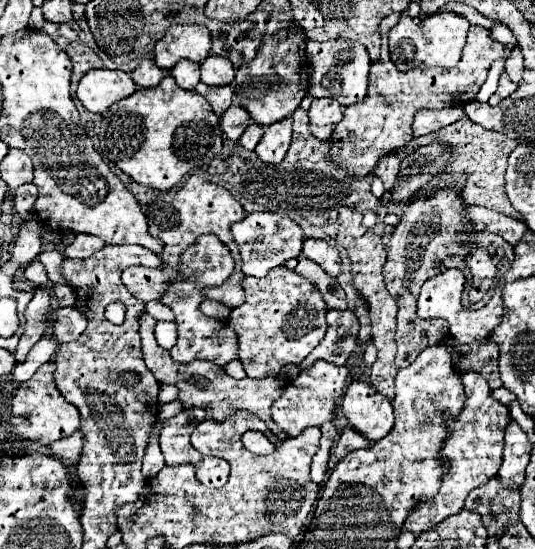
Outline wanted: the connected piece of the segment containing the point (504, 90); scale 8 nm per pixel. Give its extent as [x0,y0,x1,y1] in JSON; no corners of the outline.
[489,76,517,106]

